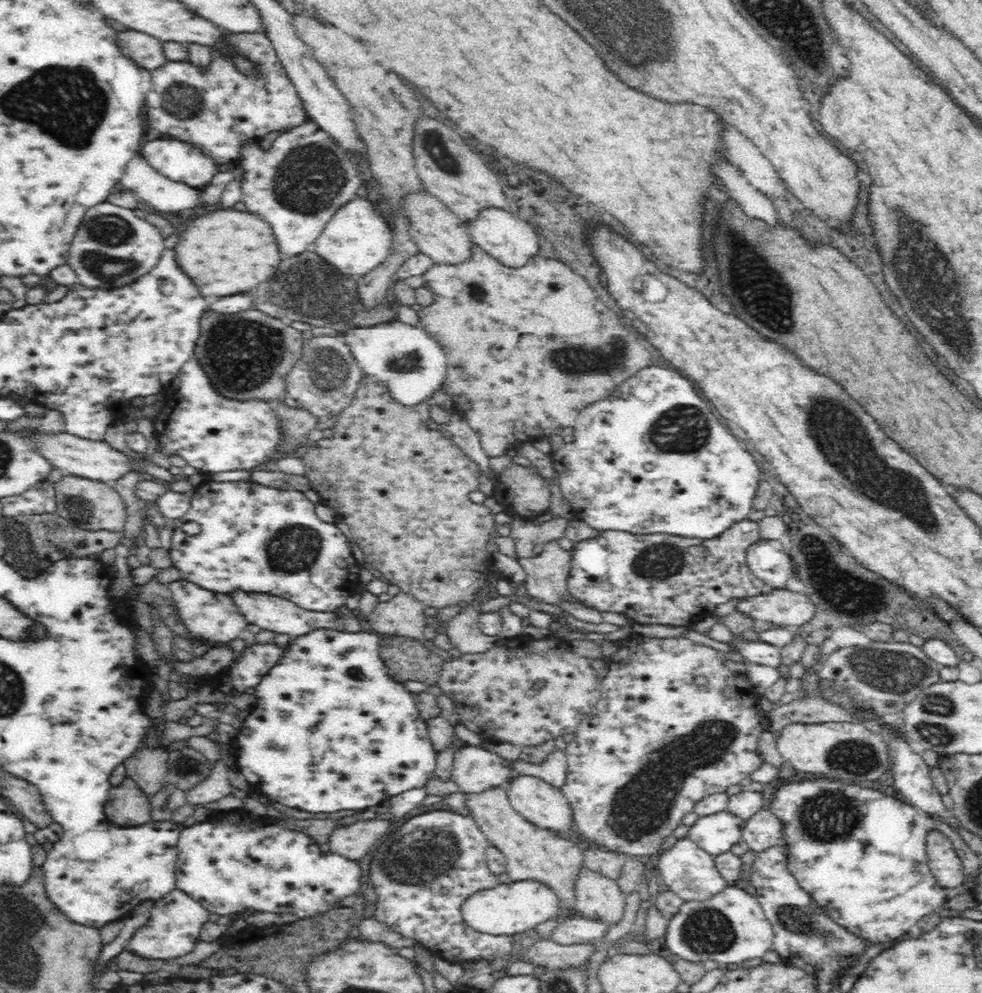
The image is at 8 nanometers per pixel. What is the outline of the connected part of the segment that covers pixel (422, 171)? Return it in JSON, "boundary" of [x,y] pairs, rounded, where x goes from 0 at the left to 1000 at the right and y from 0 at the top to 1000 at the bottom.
{"boundary":[[[440,119],[426,121],[426,131],[422,137],[422,159],[426,177],[430,179],[436,195],[450,201],[470,224],[481,226],[483,222],[487,222],[489,213],[497,209],[515,209],[515,197],[507,179],[493,165],[493,161],[475,145],[475,141],[470,141],[454,125]]]}

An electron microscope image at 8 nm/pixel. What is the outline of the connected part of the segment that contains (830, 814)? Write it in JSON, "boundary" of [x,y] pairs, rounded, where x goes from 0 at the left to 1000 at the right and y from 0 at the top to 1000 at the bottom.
{"boundary":[[[831,783],[831,785],[817,785],[817,788],[800,785],[798,790],[792,790],[788,794],[788,804],[784,808],[784,816],[798,828],[798,844],[800,844],[800,852],[802,852],[802,858],[804,858],[804,878],[811,882],[815,892],[843,918],[843,922],[847,926],[853,926],[853,931],[866,935],[866,939],[870,939],[870,941],[874,941],[878,945],[886,945],[888,951],[906,949],[908,945],[916,945],[919,941],[923,941],[939,922],[949,920],[949,918],[953,918],[953,920],[963,918],[963,914],[961,914],[961,910],[965,908],[963,894],[955,892],[953,882],[949,880],[949,876],[945,872],[943,844],[945,844],[945,840],[949,836],[947,828],[945,828],[945,822],[941,822],[933,814],[925,812],[916,804],[908,804],[908,802],[902,802],[902,800],[898,800],[894,796],[888,796],[888,794],[876,794],[874,790],[870,792],[866,788],[845,785],[845,783]]]}

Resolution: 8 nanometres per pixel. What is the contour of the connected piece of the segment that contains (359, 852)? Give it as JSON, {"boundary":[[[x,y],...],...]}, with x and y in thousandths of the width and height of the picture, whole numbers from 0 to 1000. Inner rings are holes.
{"boundary":[[[375,824],[375,826],[365,826],[358,832],[348,832],[344,834],[334,850],[340,860],[352,862],[360,868],[365,868],[371,862],[377,862],[377,856],[393,846],[397,840],[399,828],[387,826],[387,824]]]}

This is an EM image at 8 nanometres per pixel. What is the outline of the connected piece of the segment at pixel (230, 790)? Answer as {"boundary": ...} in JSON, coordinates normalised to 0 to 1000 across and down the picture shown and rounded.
{"boundary":[[[222,767],[218,771],[216,781],[210,788],[204,788],[200,794],[187,798],[185,806],[196,810],[196,812],[204,812],[204,810],[210,810],[210,808],[222,808],[222,806],[226,806],[228,802],[234,802],[234,800],[246,804],[246,796],[238,794],[236,788],[232,785],[232,773],[226,767]]]}

